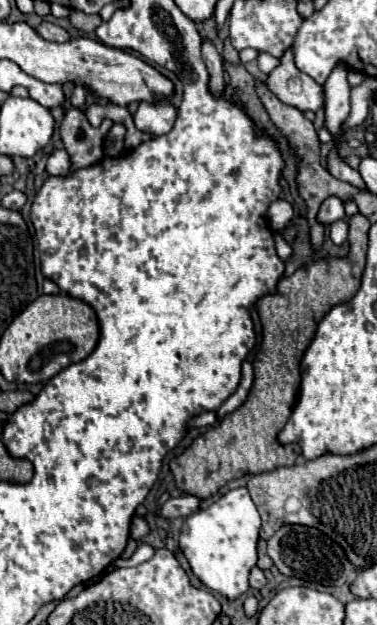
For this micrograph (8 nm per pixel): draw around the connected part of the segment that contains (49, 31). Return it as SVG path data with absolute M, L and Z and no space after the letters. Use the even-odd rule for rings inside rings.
M43 21L37 29L35 29L43 39L47 41L55 41L55 43L65 43L69 39L67 31L55 23L49 23L49 21Z

